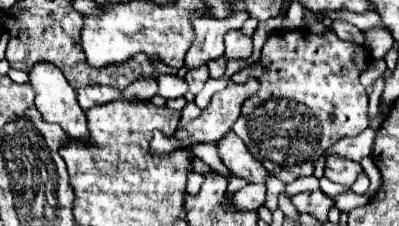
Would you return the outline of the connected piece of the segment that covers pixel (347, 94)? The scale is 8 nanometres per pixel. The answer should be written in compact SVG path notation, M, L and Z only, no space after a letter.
M304 29L282 31L272 37L262 47L260 59L254 67L246 67L232 75L234 83L246 83L250 77L260 81L260 89L254 97L244 101L242 115L234 123L234 133L246 143L254 159L258 159L274 177L284 183L292 183L298 177L312 175L312 163L342 137L360 135L368 127L368 95L360 83L360 73L368 69L370 55L366 47L342 41L334 31L324 35L310 35Z

